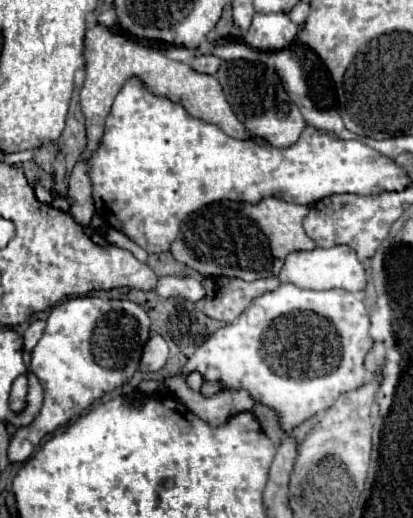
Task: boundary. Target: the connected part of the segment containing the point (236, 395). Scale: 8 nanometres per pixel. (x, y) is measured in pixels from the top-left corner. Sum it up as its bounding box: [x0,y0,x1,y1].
[165,376,255,426]

